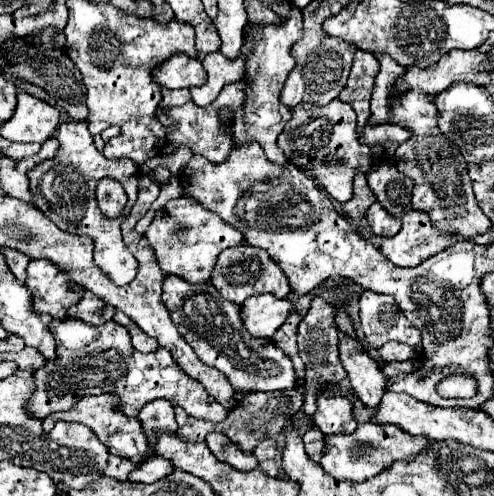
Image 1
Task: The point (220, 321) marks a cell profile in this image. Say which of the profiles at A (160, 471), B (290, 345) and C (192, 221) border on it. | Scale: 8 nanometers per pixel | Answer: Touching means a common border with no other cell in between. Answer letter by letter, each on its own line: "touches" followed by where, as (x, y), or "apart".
A: apart
B: touches (290, 361)
C: touches (186, 279)

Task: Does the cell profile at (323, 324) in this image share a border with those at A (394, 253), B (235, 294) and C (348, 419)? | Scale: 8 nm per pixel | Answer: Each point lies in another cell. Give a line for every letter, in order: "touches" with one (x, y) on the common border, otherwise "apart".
A: apart
B: apart
C: touches (316, 405)

